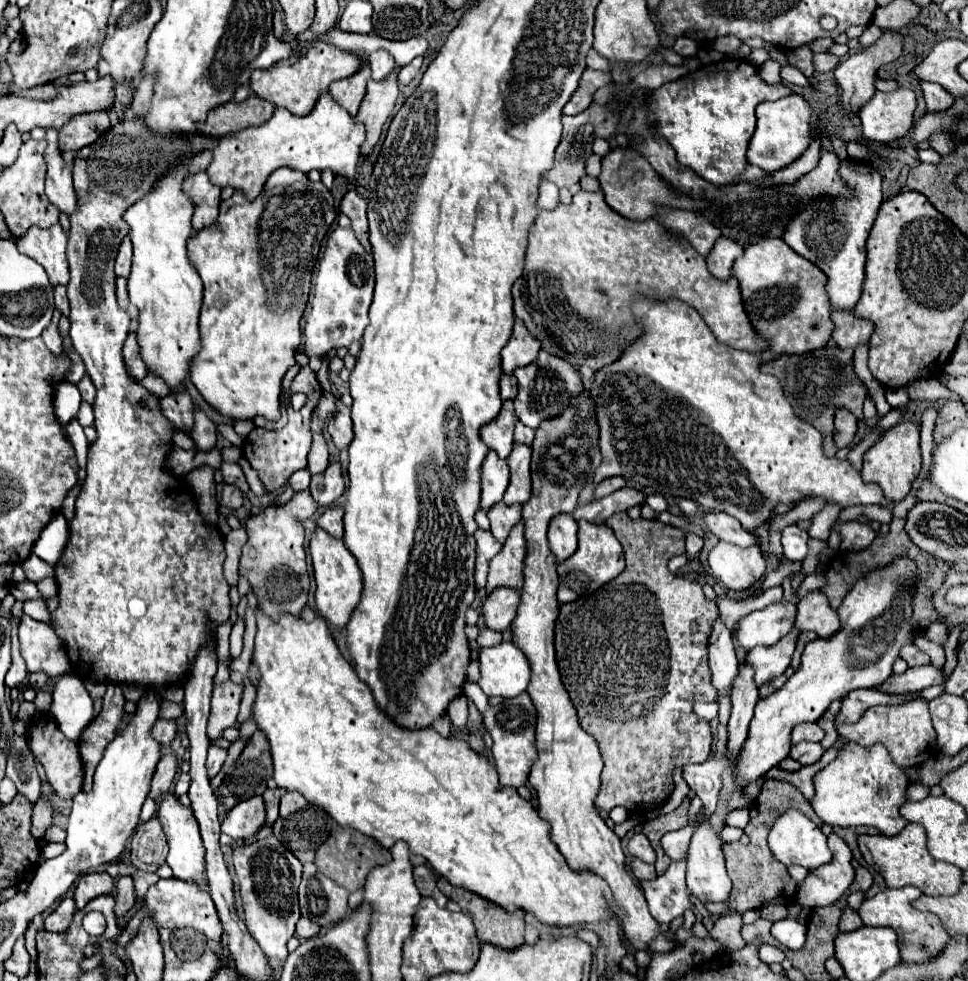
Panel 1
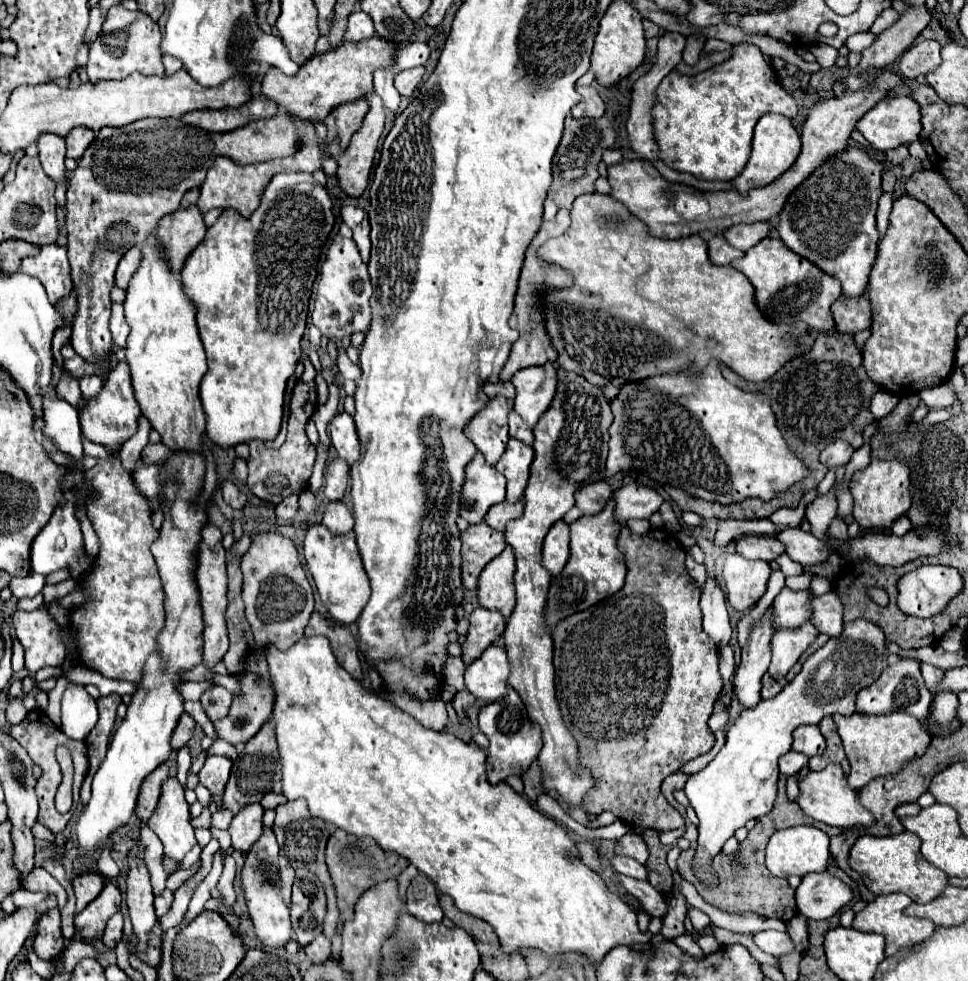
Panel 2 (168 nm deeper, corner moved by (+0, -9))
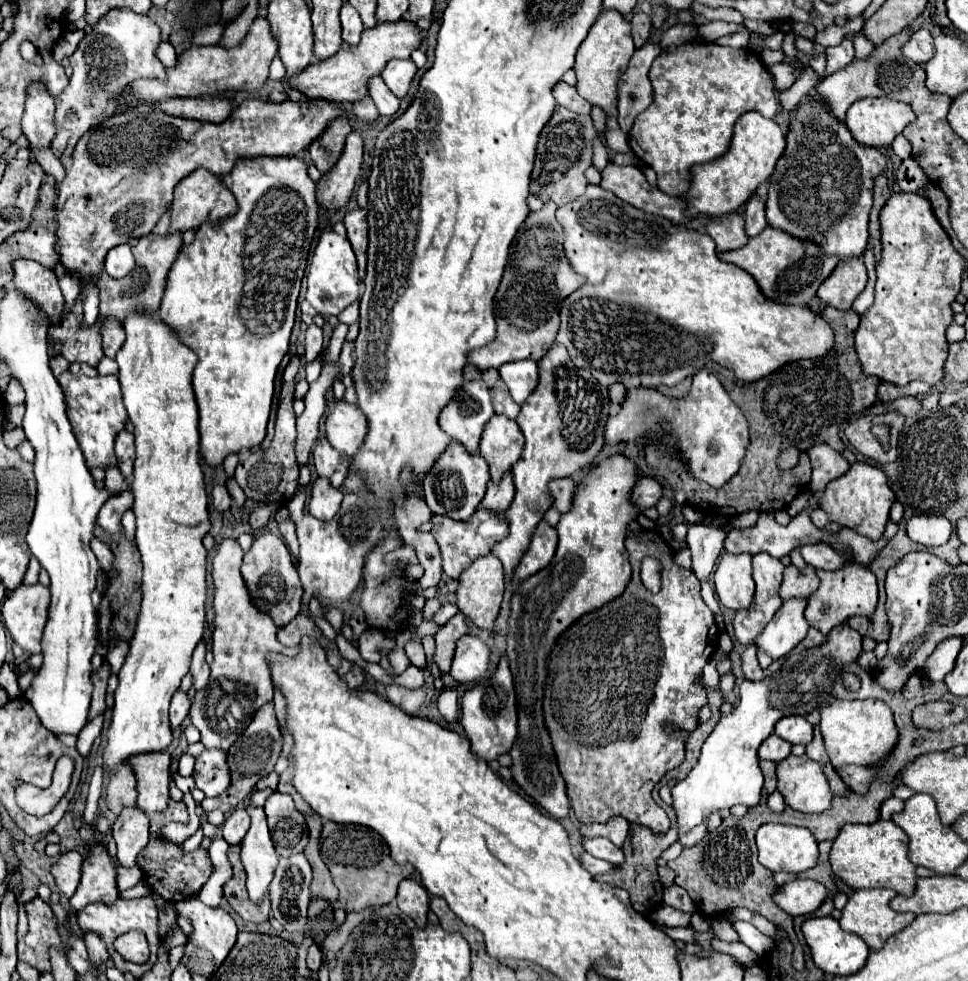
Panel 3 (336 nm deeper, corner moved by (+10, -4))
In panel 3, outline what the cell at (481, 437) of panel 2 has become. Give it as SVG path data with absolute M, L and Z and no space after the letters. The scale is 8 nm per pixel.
M466 381L458 395L442 409L440 427L456 441L460 441L472 455L478 453L482 431L492 419L494 407L490 389L484 381Z

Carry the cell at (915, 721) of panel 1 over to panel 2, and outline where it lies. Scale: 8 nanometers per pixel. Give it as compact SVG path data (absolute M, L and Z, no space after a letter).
M854 712L850 716L834 714L832 718L842 738L846 758L850 762L848 784L854 790L860 790L872 778L898 772L906 760L922 756L930 744L930 734L922 728L920 720L906 712L888 712L880 716L868 716L868 714Z

